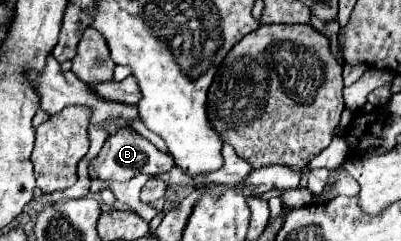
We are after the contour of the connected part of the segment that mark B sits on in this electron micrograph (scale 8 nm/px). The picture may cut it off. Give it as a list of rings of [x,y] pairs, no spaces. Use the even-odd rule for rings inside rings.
[[[122,130],[106,140],[102,146],[100,154],[90,162],[90,178],[100,178],[108,182],[126,182],[138,174],[148,174],[148,176],[158,176],[168,172],[174,166],[174,160],[170,154],[160,152],[152,142],[142,138],[140,134],[132,134],[132,130]]]

